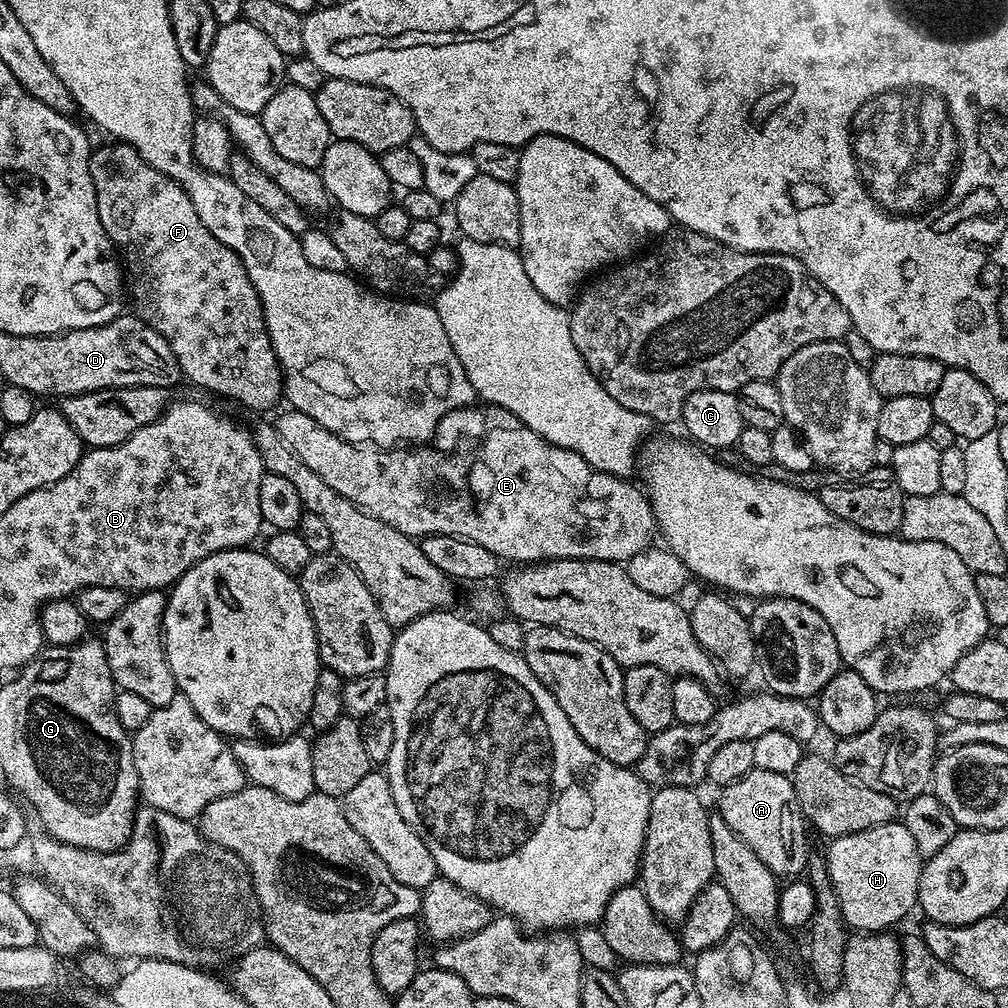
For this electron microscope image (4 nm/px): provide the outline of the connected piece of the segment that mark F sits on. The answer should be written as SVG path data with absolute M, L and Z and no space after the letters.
M108 143L112 144L104 144L101 148L93 147L91 149L88 157L90 178L94 182L94 194L98 202L98 218L102 218L102 226L115 244L122 261L122 268L126 273L126 284L130 289L130 304L131 307L132 304L136 307L133 308L135 315L145 320L154 330L158 330L158 334L162 334L162 338L166 338L185 381L189 380L190 383L197 384L198 387L205 388L208 392L229 396L230 399L237 400L242 407L253 408L256 412L264 412L267 408L274 407L276 403L281 403L284 381L280 363L274 354L270 334L264 325L262 302L254 290L254 282L250 282L250 278L246 274L246 266L242 266L240 256L234 254L234 250L230 250L230 246L222 246L222 242L218 242L218 238L214 238L214 234L210 234L210 230L206 230L206 226L202 226L202 218L198 218L198 210L194 210L194 202L190 202L190 198L184 193L180 184L174 183L166 174L154 170L154 166L146 163L142 154L138 154L138 150L134 150L128 144Z

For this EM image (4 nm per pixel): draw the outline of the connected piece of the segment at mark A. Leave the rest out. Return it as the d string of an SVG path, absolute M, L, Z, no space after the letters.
M751 768L749 772L742 774L742 778L723 785L721 792L724 793L720 796L718 815L724 819L726 826L730 826L730 830L734 830L734 834L738 834L738 838L742 838L742 842L746 842L746 846L750 846L750 850L754 850L754 854L758 854L758 858L766 862L766 866L776 877L799 877L807 866L810 843L804 837L806 821L801 813L798 798L794 794L791 776L774 774L774 770Z

